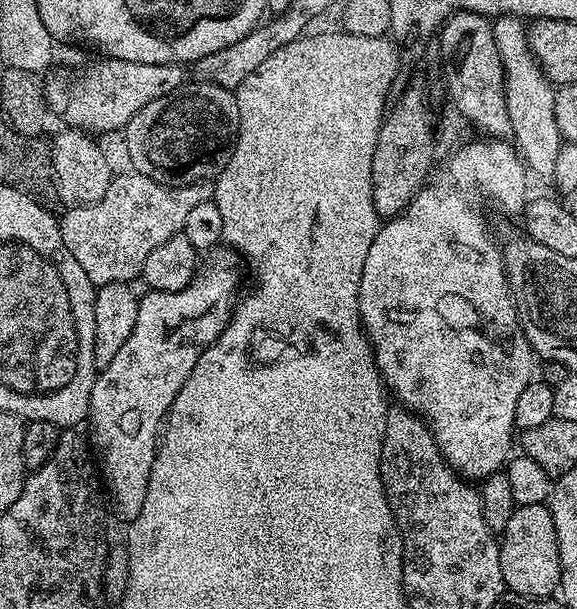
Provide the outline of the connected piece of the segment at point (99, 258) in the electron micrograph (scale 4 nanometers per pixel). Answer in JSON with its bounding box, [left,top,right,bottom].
[59,171,213,287]

